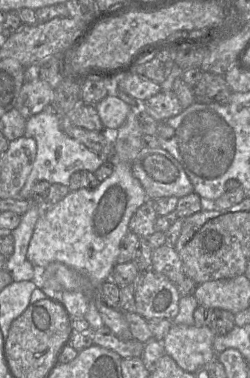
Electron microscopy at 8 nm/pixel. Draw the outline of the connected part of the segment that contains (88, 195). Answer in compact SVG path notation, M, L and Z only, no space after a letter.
M131 108L124 124L116 132L114 155L105 161L111 161L114 166L112 174L93 189L78 189L70 191L62 200L51 207L46 207L35 225L28 249L27 259L36 268L45 268L53 262L60 262L86 276L96 289L95 305L101 315L103 323L119 339L131 340L128 322L124 313L118 309L108 307L99 298L99 287L110 278L120 252L120 244L129 232L129 222L136 210L148 199L139 180L133 175L131 164L142 149L142 131L139 125L137 110Z

